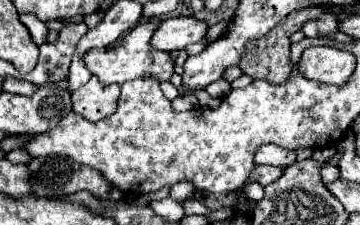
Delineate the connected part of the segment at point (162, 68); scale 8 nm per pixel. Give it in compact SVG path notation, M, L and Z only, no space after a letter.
M149 19L149 21L143 21L143 23L139 23L137 27L133 27L133 31L129 31L125 37L121 37L121 39L117 41L117 45L89 51L89 53L85 55L85 65L87 65L87 69L89 69L93 75L97 75L103 85L111 85L111 83L123 85L125 81L133 81L133 79L145 77L145 75L155 77L157 81L169 81L171 75L173 75L175 61L171 59L169 53L149 47L149 39L151 39L153 33L159 29L159 25L161 25L161 21L151 21L151 19Z

